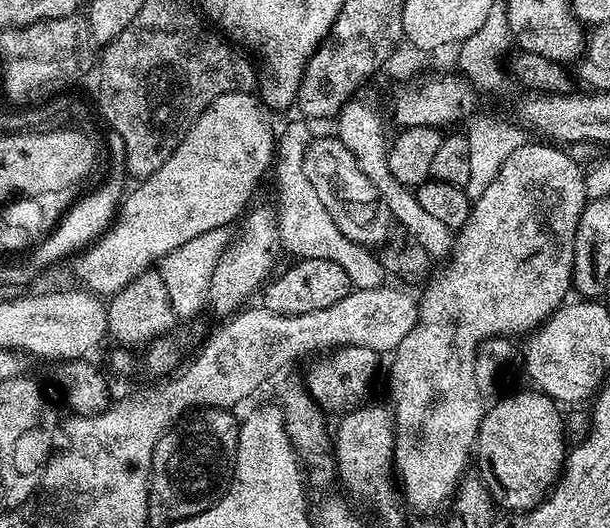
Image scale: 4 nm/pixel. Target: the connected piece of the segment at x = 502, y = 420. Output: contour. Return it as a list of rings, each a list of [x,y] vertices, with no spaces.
[[[529,391],[504,396],[493,408],[491,405],[480,419],[474,445],[475,459],[480,459],[479,479],[493,501],[512,512],[535,508],[559,480],[566,459],[561,409],[543,392]]]

